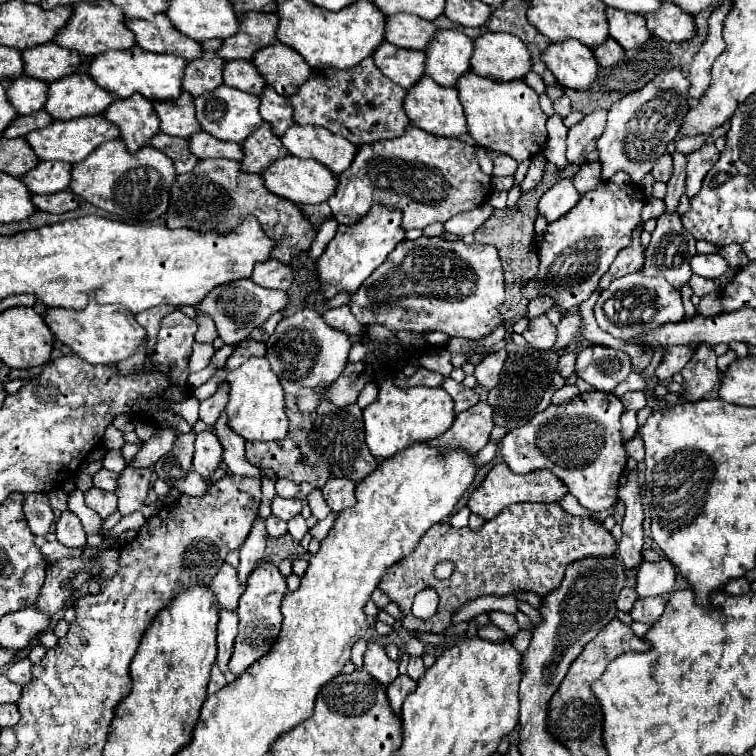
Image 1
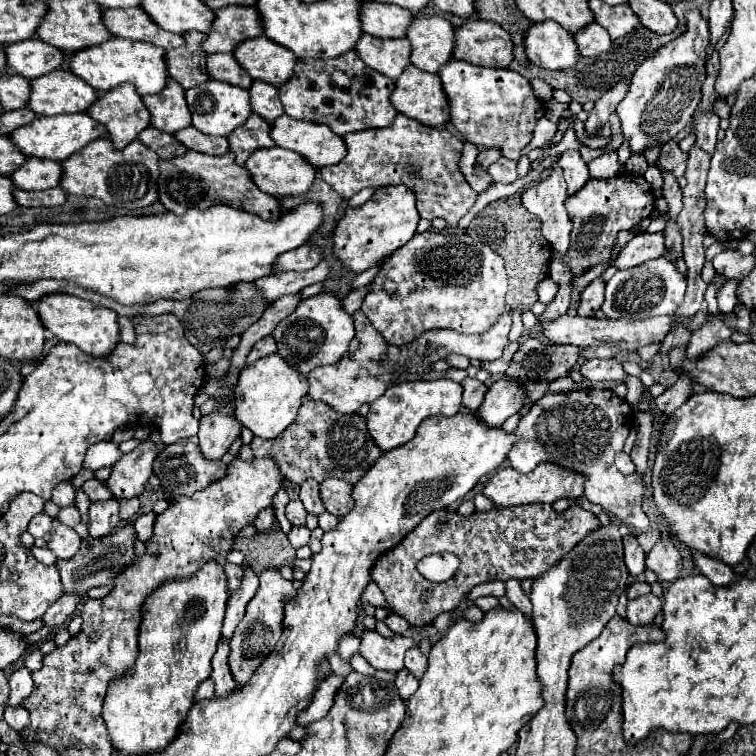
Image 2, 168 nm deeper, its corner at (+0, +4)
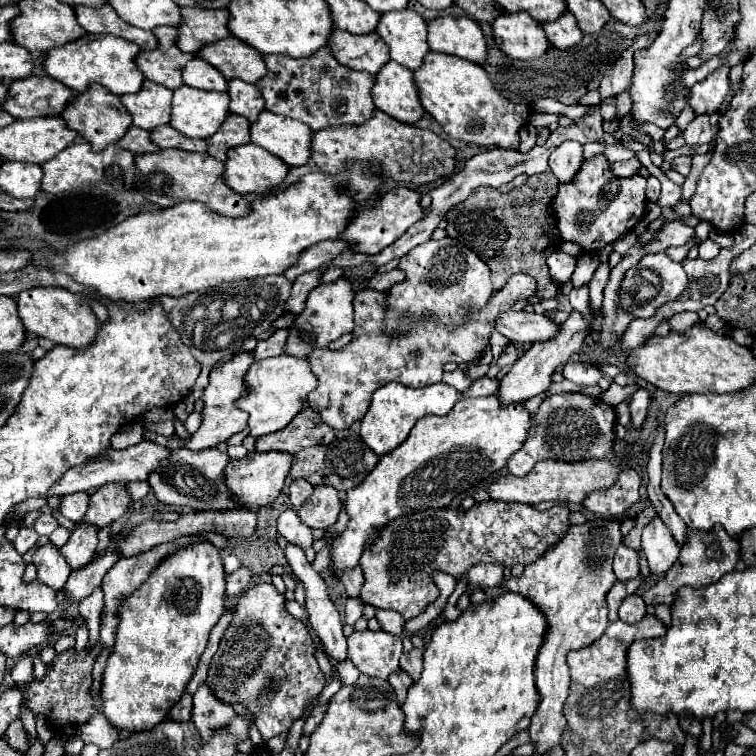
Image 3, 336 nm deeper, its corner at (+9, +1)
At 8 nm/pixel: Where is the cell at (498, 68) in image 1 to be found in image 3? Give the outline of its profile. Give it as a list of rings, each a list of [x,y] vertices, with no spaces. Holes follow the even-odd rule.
[[[465,15],[437,17],[427,23],[427,43],[431,51],[457,55],[461,59],[483,63],[487,55],[487,43],[477,21]]]

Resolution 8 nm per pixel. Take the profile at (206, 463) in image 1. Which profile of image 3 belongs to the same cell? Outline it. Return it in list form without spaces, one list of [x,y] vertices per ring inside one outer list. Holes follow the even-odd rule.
[[[241,351],[237,355],[233,355],[227,363],[223,363],[221,367],[213,367],[211,375],[209,375],[209,385],[203,393],[203,421],[199,431],[191,437],[191,441],[187,443],[189,449],[193,451],[203,451],[209,447],[217,447],[221,441],[227,441],[231,435],[243,431],[247,427],[247,415],[245,411],[241,411],[235,401],[241,399],[241,395],[245,395],[247,387],[245,387],[245,375],[249,371],[249,367],[253,365],[255,357],[249,351]]]

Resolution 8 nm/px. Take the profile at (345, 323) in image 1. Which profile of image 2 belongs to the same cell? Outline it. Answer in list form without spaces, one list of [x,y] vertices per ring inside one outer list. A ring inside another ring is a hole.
[[[368,288],[352,290],[352,292],[342,300],[342,310],[346,310],[348,314],[354,314],[354,312],[360,308],[360,304],[362,304],[362,300],[364,300],[364,296],[366,296],[366,290],[368,290]]]

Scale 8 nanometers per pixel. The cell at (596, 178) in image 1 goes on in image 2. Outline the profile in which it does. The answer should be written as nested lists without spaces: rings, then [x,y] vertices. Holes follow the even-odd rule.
[[[610,152],[610,154],[602,154],[600,158],[592,160],[588,164],[588,170],[590,170],[590,178],[604,180],[604,178],[610,178],[614,174],[622,174],[624,166],[618,162],[616,152]]]

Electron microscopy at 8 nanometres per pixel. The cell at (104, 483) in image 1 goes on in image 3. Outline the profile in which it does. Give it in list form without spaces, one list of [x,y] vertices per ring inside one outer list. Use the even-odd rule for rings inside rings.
[[[71,493],[71,495],[63,495],[61,503],[59,503],[59,513],[63,517],[67,517],[73,523],[79,523],[81,517],[85,515],[89,505],[89,495],[87,493]]]

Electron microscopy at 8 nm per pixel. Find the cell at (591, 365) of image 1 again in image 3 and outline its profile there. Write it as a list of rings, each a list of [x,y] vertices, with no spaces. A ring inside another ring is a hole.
[[[569,361],[563,365],[563,377],[579,385],[597,385],[603,375],[599,367],[593,367],[583,361]]]

